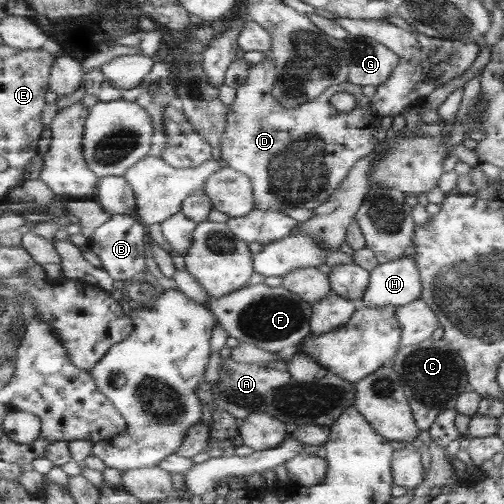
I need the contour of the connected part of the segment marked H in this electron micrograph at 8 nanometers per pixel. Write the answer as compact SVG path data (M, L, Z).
M411 252L403 258L380 264L370 274L369 290L359 306L399 307L421 299L423 279Z

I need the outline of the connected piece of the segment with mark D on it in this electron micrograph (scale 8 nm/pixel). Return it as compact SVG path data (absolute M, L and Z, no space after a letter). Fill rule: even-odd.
M269 55L264 61L249 64L247 82L236 89L236 97L228 106L228 121L222 136L221 156L229 167L249 176L254 188L255 209L279 211L287 206L314 209L342 185L354 166L371 154L377 146L375 134L381 132L380 115L363 94L363 86L350 80L327 89L318 100L304 102L289 110L275 98L272 90L278 82L279 72L275 59ZM339 92L348 92L355 97L355 108L342 113L329 100Z

